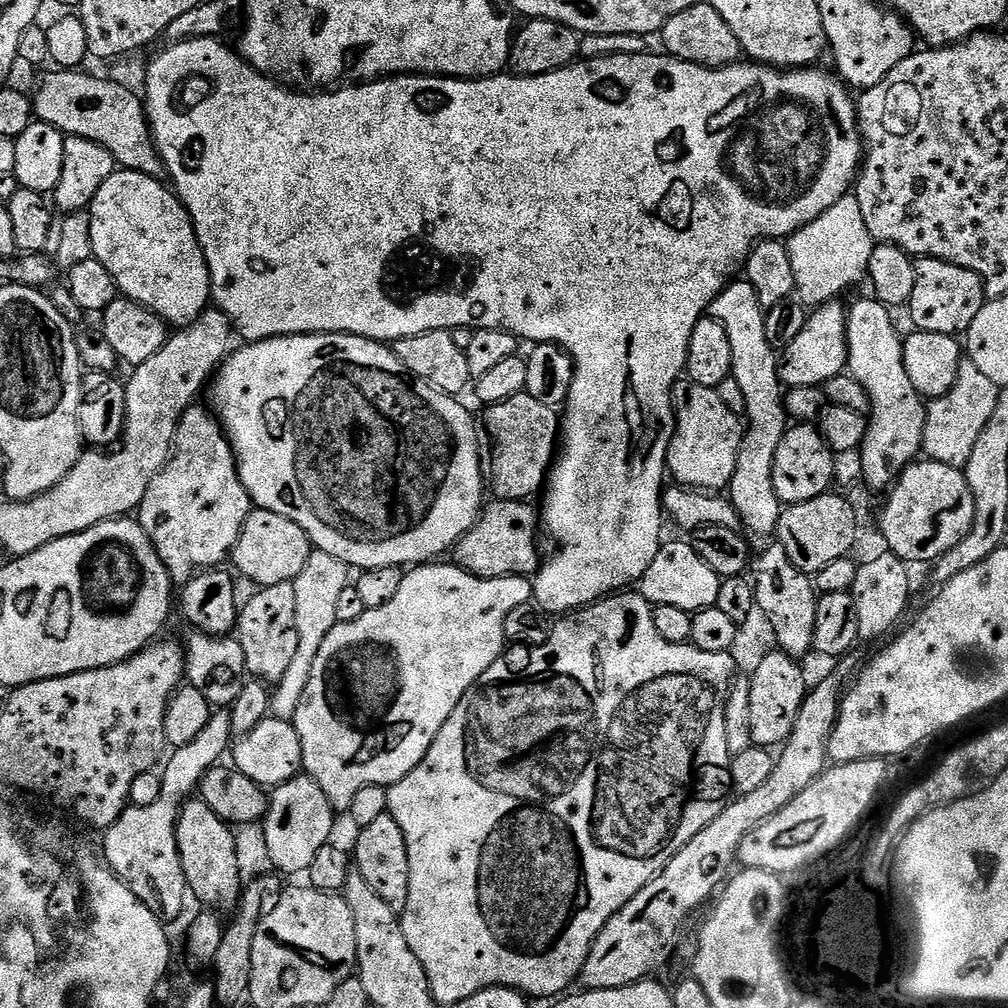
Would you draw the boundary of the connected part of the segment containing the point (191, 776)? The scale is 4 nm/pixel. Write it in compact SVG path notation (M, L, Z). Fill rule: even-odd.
M213 711L202 734L198 734L194 742L186 742L186 746L175 749L171 753L172 757L167 757L168 765L166 760L162 768L162 794L158 802L145 808L125 808L118 822L114 822L114 826L103 833L103 859L108 867L136 895L138 902L145 904L155 916L165 922L179 918L180 911L184 908L184 899L189 899L190 896L178 854L176 819L180 817L181 808L199 789L204 775L221 763L220 755L229 751L233 740L231 711Z

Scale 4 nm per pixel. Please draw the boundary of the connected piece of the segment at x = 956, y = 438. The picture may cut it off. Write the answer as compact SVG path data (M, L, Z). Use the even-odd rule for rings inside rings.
M961 359L958 378L945 396L937 396L927 405L928 417L924 431L923 455L929 460L937 460L946 466L963 469L970 454L974 454L974 442L986 430L996 407L1002 402L1001 385L990 382L978 366L970 359Z

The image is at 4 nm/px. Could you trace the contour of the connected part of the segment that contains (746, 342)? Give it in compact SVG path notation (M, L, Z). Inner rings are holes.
M740 278L720 291L718 298L714 298L708 308L707 315L720 321L730 338L731 379L742 386L744 399L746 431L738 454L738 466L730 485L730 499L745 529L748 527L756 536L771 537L776 531L782 511L778 494L774 494L774 454L778 454L778 442L782 442L790 421L788 413L784 411L778 352L766 338L766 309L754 286L747 279Z

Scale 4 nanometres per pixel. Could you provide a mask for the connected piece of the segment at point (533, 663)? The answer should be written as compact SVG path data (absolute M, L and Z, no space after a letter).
M621 590L605 599L597 600L594 604L589 604L586 608L577 608L576 611L569 612L563 618L557 619L552 625L552 633L546 642L532 647L509 647L503 656L499 656L492 663L490 670L486 670L486 674L482 674L482 678L478 678L478 682L474 682L474 686L470 686L470 690L462 698L462 702L458 702L454 714L450 714L448 721L442 726L438 738L434 738L426 758L422 758L420 765L414 770L410 770L410 774L406 774L406 778L402 778L388 788L387 815L392 816L394 822L398 822L398 826L406 838L406 854L410 858L410 890L406 898L406 906L400 916L400 924L404 928L410 950L414 950L414 958L418 958L418 962L422 962L422 970L426 970L432 999L437 1005L454 1006L487 988L512 988L516 992L524 993L528 998L533 998L532 996L556 998L567 993L571 989L568 987L572 983L574 985L577 983L582 966L592 949L592 943L596 941L598 934L606 926L606 922L610 922L610 918L614 918L614 914L618 914L618 910L622 910L622 906L626 906L626 902L630 902L630 898L634 898L634 894L638 894L638 890L642 890L649 884L667 866L670 858L674 858L674 854L678 854L678 850L682 850L682 846L686 846L686 842L690 842L690 838L694 838L694 834L698 834L698 830L710 826L710 822L714 822L714 818L718 818L718 814L722 814L725 804L729 803L732 792L733 756L727 750L726 705L730 689L734 684L732 675L736 672L736 660L732 657L731 651L707 652L698 650L691 642L686 644L666 642L666 638L662 638L662 634L658 634L658 629L654 627L652 609L653 605L649 604L646 597L641 596L639 591Z

